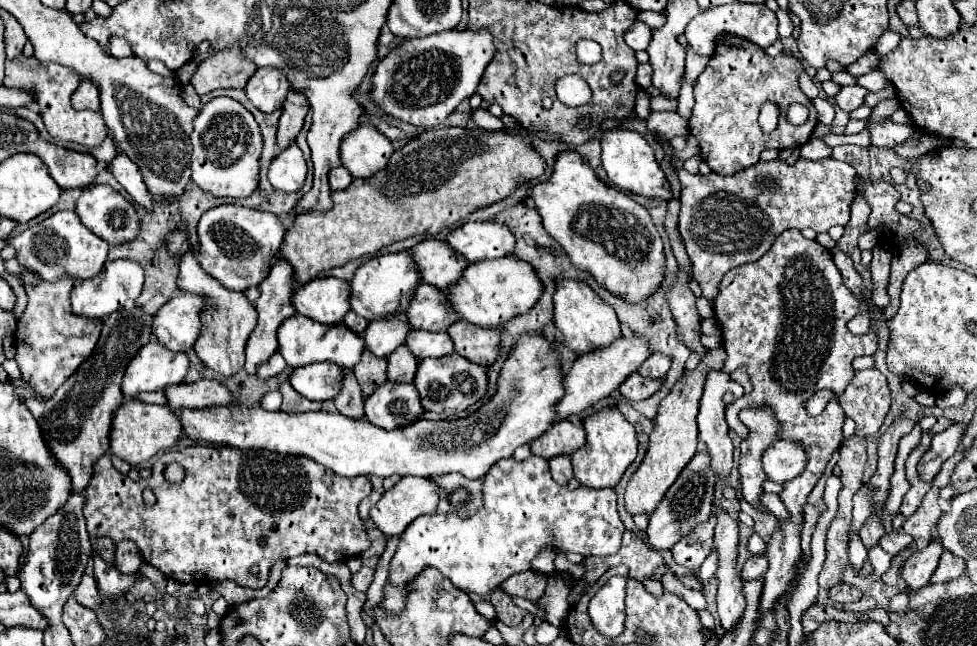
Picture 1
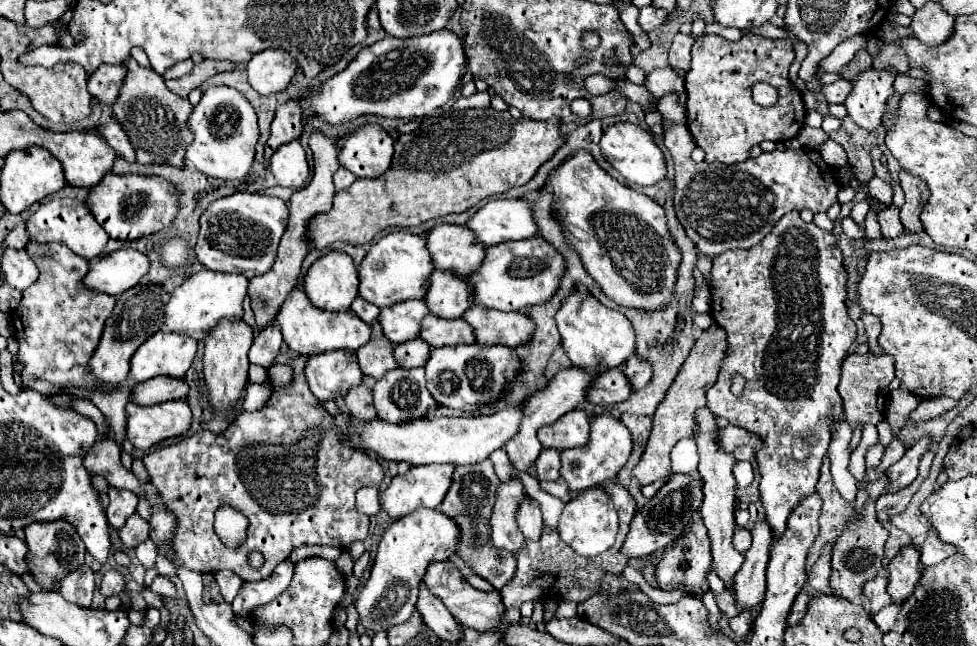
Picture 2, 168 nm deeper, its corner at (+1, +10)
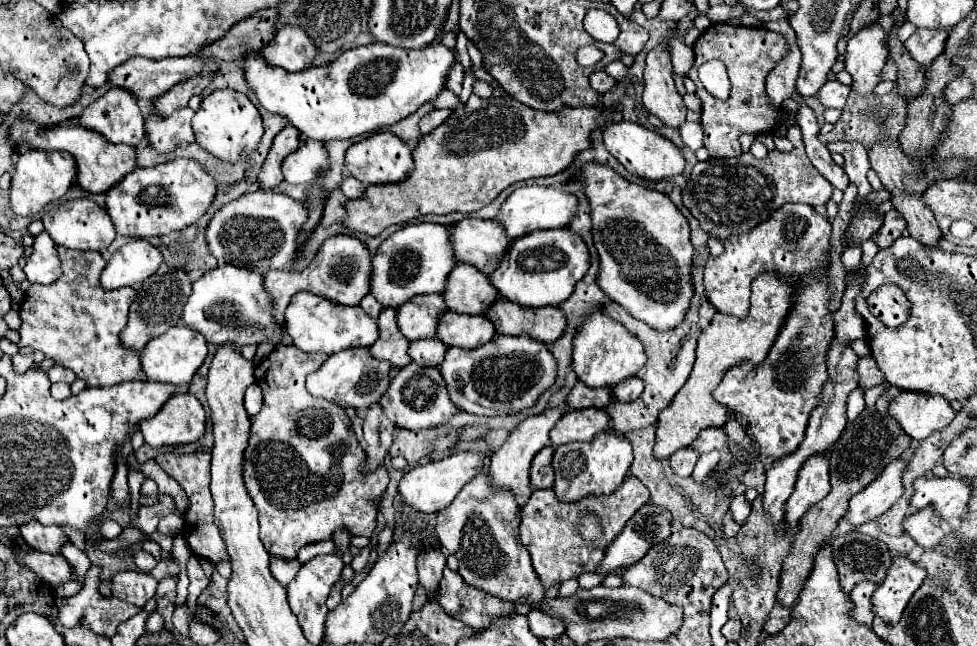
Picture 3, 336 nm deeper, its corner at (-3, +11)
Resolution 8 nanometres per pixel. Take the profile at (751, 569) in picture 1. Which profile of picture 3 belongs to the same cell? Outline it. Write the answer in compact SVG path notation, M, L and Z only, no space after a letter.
M726 513L724 519L722 519L722 533L724 533L724 537L734 537L738 531L740 531L740 525L736 525L732 515Z

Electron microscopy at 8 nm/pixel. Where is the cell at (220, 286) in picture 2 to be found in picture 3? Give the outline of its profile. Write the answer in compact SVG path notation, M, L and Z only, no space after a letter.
M224 265L208 271L198 281L194 281L192 295L184 307L182 319L190 329L200 331L206 341L214 345L278 345L284 335L284 325L276 321L272 311L274 305L264 287L264 275L234 265Z

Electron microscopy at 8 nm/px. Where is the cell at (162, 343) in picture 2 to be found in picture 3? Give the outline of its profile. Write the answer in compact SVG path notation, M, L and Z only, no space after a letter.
M170 327L164 335L154 337L144 347L144 351L140 353L140 361L142 361L142 371L148 375L148 381L170 383L174 387L180 387L192 381L194 373L200 369L206 355L208 355L206 339L200 333L188 327Z

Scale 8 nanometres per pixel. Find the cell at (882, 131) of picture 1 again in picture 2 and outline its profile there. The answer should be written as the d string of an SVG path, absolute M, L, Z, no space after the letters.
M866 70L854 84L852 94L844 102L848 116L864 130L876 130L888 110L888 100L896 94L894 76L884 70Z

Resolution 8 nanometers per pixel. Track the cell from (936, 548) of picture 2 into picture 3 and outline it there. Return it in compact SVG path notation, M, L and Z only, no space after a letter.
M934 509L916 511L906 517L902 525L904 531L924 549L934 549L952 531L952 527Z

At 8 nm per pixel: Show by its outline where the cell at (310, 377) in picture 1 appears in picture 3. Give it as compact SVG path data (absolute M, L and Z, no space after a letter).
M354 347L354 349L346 349L330 355L320 369L308 375L306 389L312 395L324 397L342 407L368 409L368 405L380 403L380 399L388 391L388 385L392 381L390 371L392 371L392 365L388 365L388 361L372 357L366 347Z

